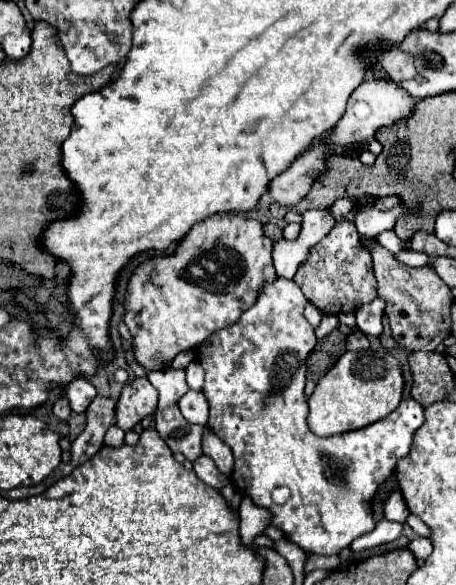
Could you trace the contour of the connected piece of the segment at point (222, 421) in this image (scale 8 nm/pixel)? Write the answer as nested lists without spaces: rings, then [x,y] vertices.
[[[276,278],[276,282],[268,284],[256,298],[254,306],[246,312],[242,312],[242,316],[238,318],[236,324],[230,324],[222,330],[216,330],[208,340],[204,340],[198,346],[198,362],[204,368],[204,396],[208,398],[210,404],[210,420],[208,420],[208,428],[224,442],[232,448],[234,452],[234,472],[232,472],[232,480],[236,484],[236,488],[240,488],[246,496],[250,496],[254,500],[254,504],[268,508],[272,512],[272,524],[282,528],[286,538],[290,538],[292,542],[296,542],[300,548],[304,548],[308,554],[338,554],[342,548],[350,546],[354,538],[374,530],[376,522],[372,518],[372,506],[370,500],[376,494],[376,488],[394,472],[394,466],[398,462],[398,458],[402,458],[406,452],[410,452],[410,444],[412,444],[412,436],[414,430],[418,430],[424,422],[424,408],[422,404],[418,404],[416,400],[402,400],[402,406],[398,406],[398,410],[394,410],[394,414],[390,414],[390,418],[384,418],[382,422],[374,422],[370,426],[364,426],[362,430],[354,430],[354,432],[346,432],[346,434],[336,434],[336,436],[316,436],[314,432],[310,432],[308,424],[306,424],[306,416],[308,416],[308,404],[304,398],[304,382],[306,382],[306,358],[312,352],[312,348],[316,346],[316,336],[314,336],[314,328],[310,326],[310,322],[304,318],[304,306],[306,306],[306,296],[302,294],[300,286],[294,280],[288,278]]]

